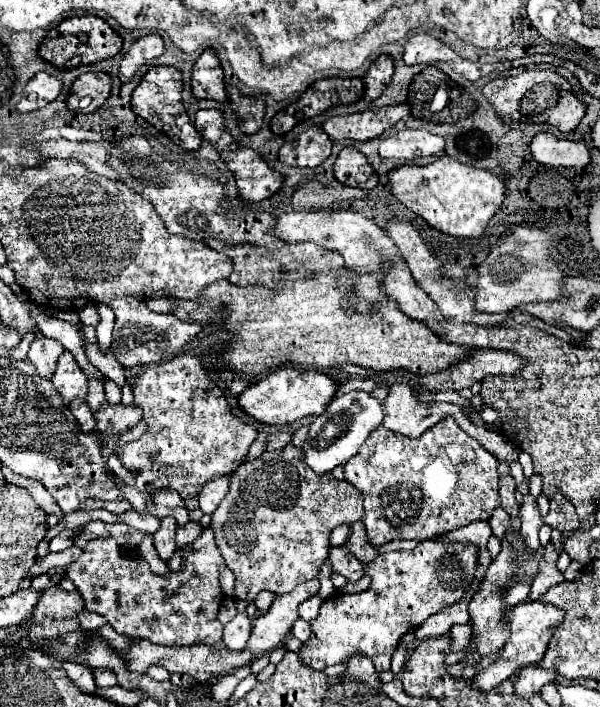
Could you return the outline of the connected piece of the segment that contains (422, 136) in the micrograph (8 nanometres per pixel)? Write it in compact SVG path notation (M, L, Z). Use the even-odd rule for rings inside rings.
M404 128L380 142L378 154L380 158L418 158L418 156L434 156L444 150L444 138L436 136L428 130L412 130Z

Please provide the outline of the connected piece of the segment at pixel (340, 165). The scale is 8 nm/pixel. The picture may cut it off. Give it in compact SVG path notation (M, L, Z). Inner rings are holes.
M344 146L340 150L334 164L334 176L346 186L356 186L366 190L372 190L378 184L378 176L370 166L368 158L354 146Z

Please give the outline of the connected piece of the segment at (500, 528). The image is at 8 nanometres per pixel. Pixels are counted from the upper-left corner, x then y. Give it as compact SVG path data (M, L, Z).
M498 506L488 522L490 522L490 526L492 526L492 532L494 532L498 538L502 538L502 536L506 534L508 526L510 526L510 514L508 514L502 506Z

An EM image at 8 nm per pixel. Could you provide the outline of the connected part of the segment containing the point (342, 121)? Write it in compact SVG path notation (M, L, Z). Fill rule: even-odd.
M394 104L394 106L374 106L364 112L348 114L348 116L334 116L322 124L322 130L332 140L372 140L378 138L384 130L394 126L400 118L410 112L408 104Z

